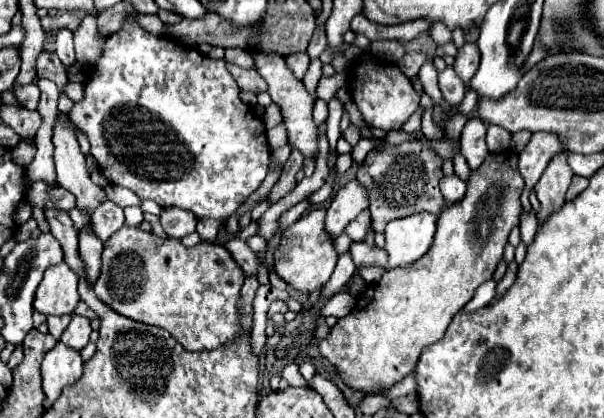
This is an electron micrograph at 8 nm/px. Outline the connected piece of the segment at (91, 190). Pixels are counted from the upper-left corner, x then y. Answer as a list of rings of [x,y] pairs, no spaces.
[[[66,115],[58,117],[52,141],[56,147],[54,163],[56,163],[56,173],[58,173],[58,185],[66,187],[68,191],[76,195],[80,209],[88,209],[92,213],[108,197],[100,185],[92,183],[90,173],[86,169],[84,153],[80,151],[74,131],[68,127]]]

